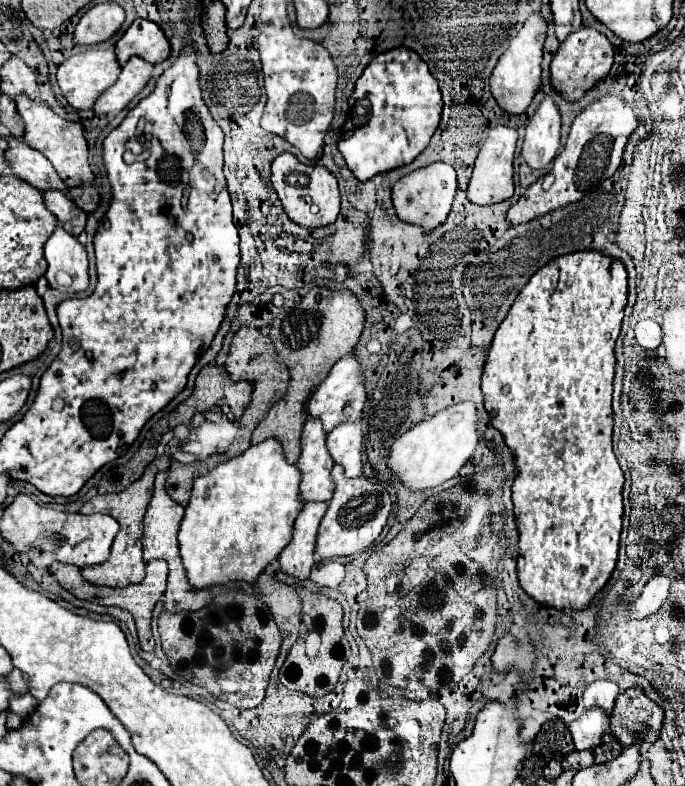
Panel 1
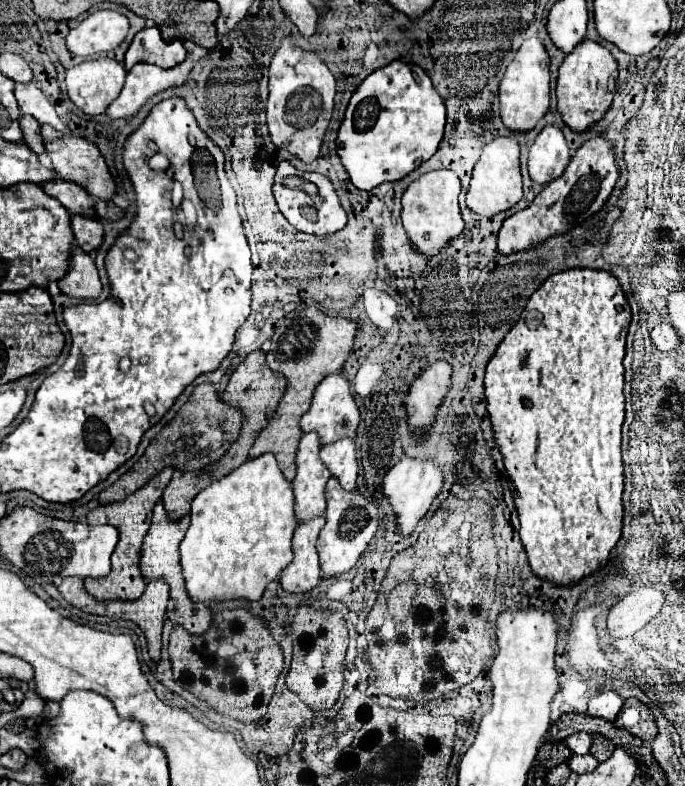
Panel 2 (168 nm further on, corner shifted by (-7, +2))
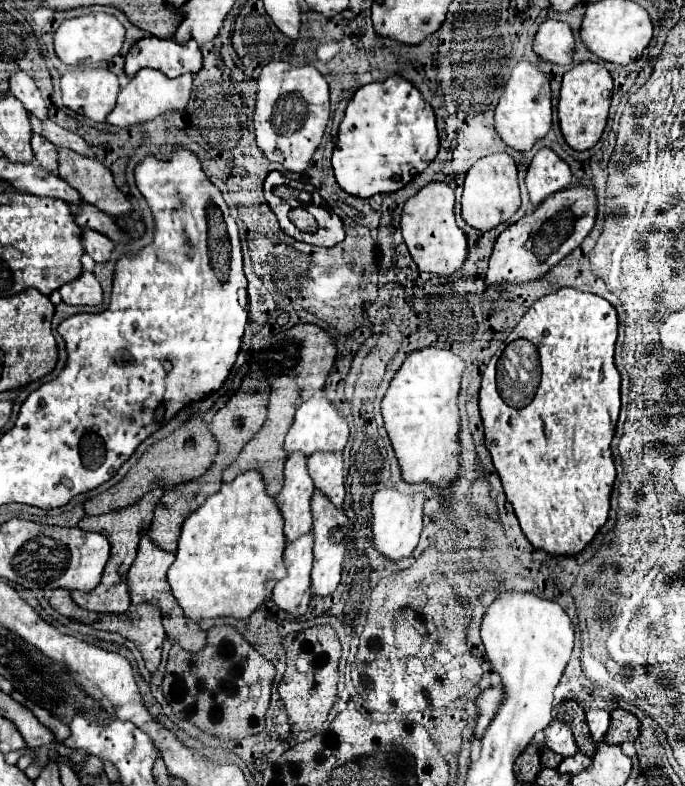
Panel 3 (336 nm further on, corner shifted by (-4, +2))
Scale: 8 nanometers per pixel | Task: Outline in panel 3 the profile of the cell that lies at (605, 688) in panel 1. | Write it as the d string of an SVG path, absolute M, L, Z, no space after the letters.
M589 709L587 711L587 725L589 725L589 733L591 733L591 739L593 741L601 741L603 735L607 733L609 729L609 711L605 709Z

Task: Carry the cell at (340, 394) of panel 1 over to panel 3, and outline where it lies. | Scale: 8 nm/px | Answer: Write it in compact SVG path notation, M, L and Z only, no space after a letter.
M317 391L313 397L309 397L295 413L295 421L285 437L285 451L301 451L303 455L311 455L315 451L343 451L345 443L349 439L349 421L347 417L331 403L323 391Z

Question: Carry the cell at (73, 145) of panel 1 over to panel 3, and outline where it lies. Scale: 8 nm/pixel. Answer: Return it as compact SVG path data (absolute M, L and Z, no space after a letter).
M57 149L57 157L59 157L59 169L57 169L59 177L63 177L73 189L77 189L83 201L99 207L103 213L107 213L111 217L127 215L131 211L131 203L115 187L111 171L101 161L97 161L95 157L83 157L83 155L79 155L79 153L71 151L71 149Z

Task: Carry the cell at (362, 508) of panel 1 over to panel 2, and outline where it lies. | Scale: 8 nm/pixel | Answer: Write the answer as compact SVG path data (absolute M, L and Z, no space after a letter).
M330 477L326 485L326 525L320 531L318 545L316 545L318 555L320 555L322 575L336 577L350 571L356 565L362 551L366 549L368 541L376 535L380 521L382 521L382 511L374 499L366 499L358 491L346 493L338 485L338 481Z

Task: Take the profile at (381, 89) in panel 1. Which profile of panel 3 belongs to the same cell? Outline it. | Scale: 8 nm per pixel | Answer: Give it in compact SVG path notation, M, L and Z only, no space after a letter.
M401 75L363 85L347 105L333 149L333 171L339 187L355 197L391 193L409 183L435 159L439 137L433 107Z

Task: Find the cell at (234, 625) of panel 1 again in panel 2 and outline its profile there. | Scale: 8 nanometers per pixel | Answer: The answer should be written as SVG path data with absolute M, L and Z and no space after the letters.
M244 609L218 613L202 637L190 637L182 627L176 627L168 651L178 685L206 701L216 713L242 723L256 723L266 715L276 679L284 667L282 649L268 633L264 619Z

